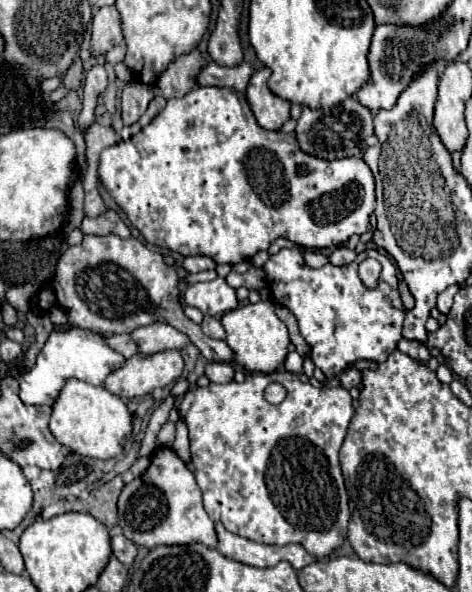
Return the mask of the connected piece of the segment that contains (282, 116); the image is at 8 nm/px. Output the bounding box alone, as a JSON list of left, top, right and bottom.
[247,68,291,130]

